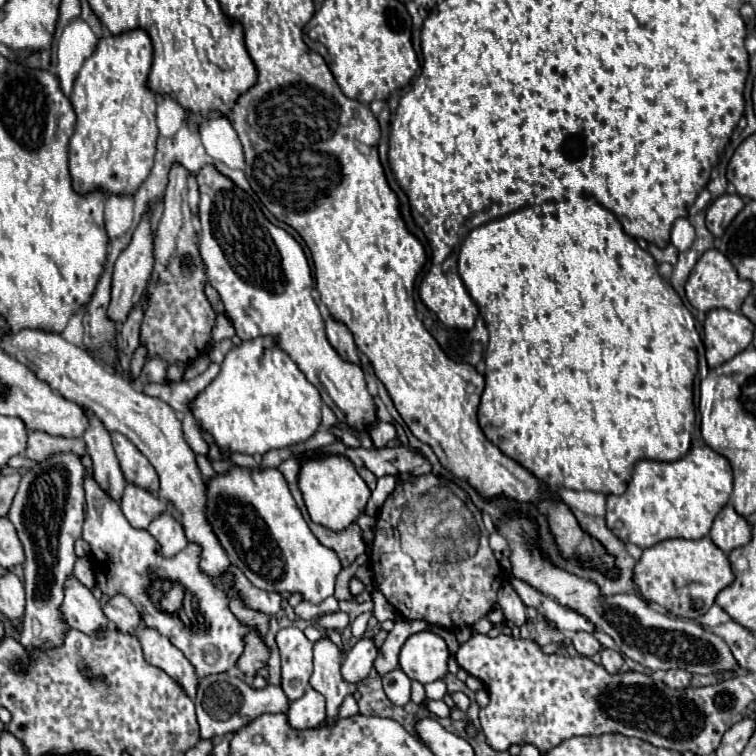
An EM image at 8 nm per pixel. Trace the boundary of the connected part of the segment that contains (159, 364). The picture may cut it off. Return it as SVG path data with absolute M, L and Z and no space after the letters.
M151 357L149 361L145 361L145 367L141 371L141 381L147 383L165 383L165 375L167 375L167 361L159 359L159 357Z

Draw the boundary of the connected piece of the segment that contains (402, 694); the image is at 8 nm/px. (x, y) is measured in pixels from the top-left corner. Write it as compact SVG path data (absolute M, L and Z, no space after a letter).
M395 669L383 677L383 691L393 705L405 705L411 697L411 679L401 669Z

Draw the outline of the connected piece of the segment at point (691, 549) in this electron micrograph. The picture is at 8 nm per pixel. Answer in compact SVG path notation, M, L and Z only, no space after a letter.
M667 539L643 551L633 567L633 585L637 595L649 605L661 607L667 615L697 621L705 615L721 589L729 587L735 579L727 555L709 539Z

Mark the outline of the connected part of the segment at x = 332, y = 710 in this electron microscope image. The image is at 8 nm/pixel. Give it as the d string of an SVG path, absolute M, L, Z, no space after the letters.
M327 637L313 643L315 671L311 675L311 687L327 699L327 725L335 723L339 705L347 695L357 691L357 683L347 683L341 677L341 649Z

